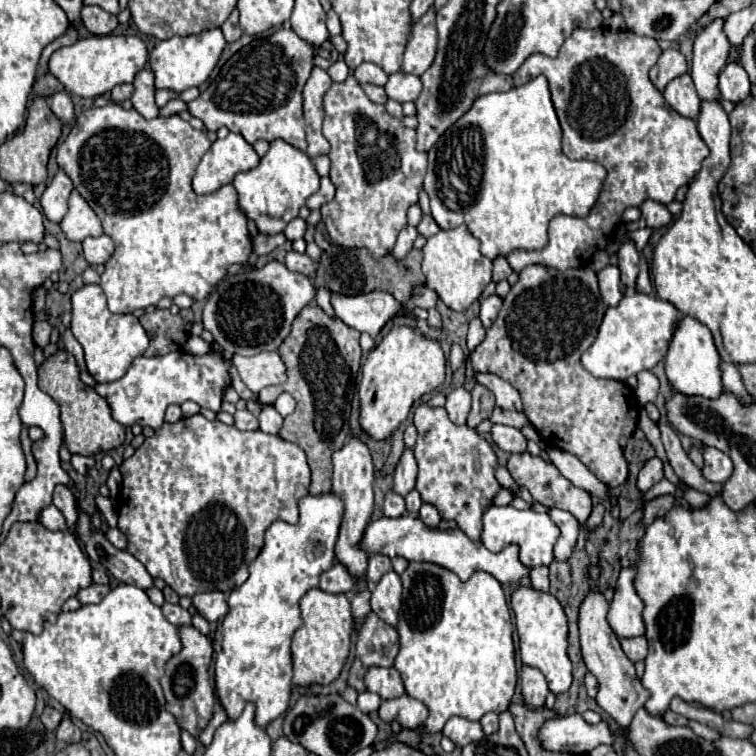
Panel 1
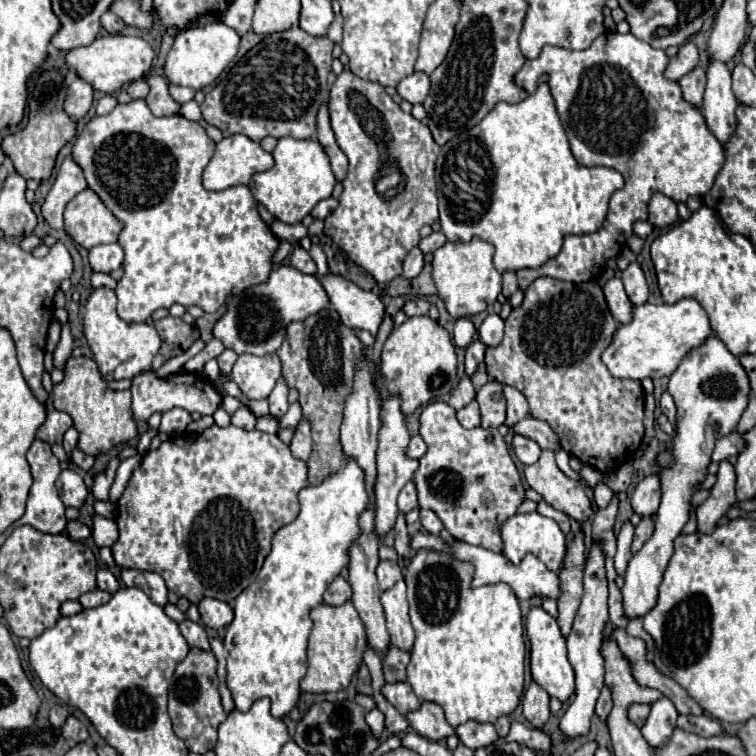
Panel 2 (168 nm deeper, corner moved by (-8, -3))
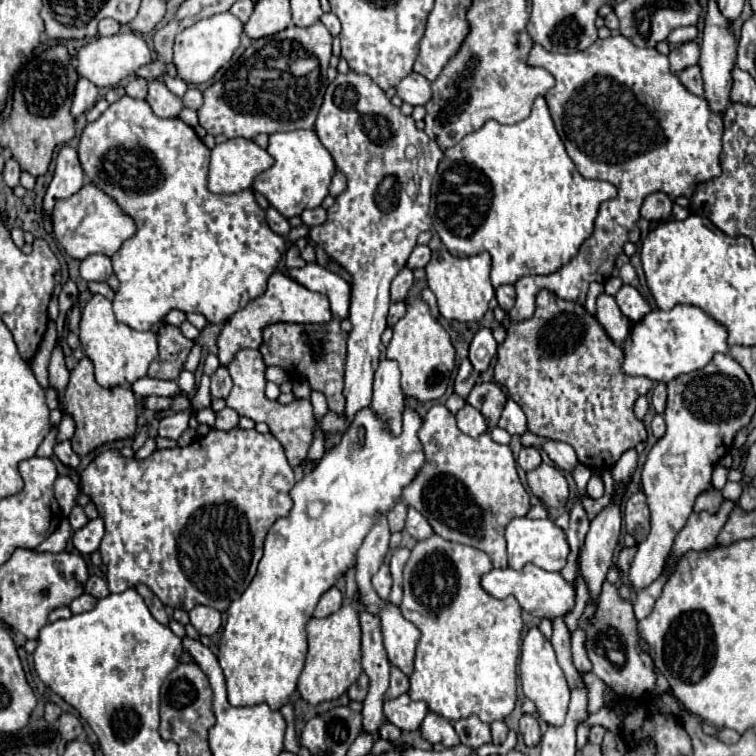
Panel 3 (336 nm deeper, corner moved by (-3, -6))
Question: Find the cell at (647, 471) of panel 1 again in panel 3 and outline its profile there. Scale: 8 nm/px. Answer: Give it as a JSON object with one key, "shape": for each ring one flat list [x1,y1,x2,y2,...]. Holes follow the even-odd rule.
{"shape":[[637,491,627,499,623,519,627,531,635,537,637,543,641,543,649,535,649,507,643,491]]}

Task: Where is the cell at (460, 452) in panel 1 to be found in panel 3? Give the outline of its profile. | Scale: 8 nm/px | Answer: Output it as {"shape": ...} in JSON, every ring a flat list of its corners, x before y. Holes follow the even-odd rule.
{"shape":[[433,405,419,429,425,465,403,489,407,505,427,517,443,539,465,543,485,551,495,567,507,567,503,531,515,517,529,511,529,495,521,485,509,445,499,445,489,433,477,439,459,431,455,415,445,405]]}

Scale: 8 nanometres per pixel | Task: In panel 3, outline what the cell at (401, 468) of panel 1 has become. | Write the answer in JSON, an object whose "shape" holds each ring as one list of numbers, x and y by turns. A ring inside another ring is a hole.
{"shape":[[401,499,395,501,395,507,387,513,387,519,389,519,391,531,401,531,405,525,405,519,407,519,407,505]]}

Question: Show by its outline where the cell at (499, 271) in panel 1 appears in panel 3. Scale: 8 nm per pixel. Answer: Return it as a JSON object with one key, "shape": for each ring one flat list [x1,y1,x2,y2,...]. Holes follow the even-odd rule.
{"shape":[[501,285,501,287,497,287,495,297,499,301,499,307,503,311,509,311,513,307,513,303,515,303,515,287,513,285]]}

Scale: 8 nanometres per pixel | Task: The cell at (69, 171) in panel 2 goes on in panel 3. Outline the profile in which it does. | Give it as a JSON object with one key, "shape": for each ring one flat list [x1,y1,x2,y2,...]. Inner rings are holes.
{"shape":[[61,147,59,155,57,155,53,179,51,179,47,193,43,197,43,213,51,219,55,203,59,199,75,195,83,185,85,185,85,173,77,159,77,149]]}

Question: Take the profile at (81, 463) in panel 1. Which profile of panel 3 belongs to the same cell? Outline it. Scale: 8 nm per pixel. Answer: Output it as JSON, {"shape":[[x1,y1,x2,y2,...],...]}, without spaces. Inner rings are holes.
{"shape":[[69,441,57,443,57,445,55,445,55,455,57,455,57,459,59,459,63,465,69,465,69,467,73,467,73,469,79,467,79,455,71,449,71,443,69,443]]}

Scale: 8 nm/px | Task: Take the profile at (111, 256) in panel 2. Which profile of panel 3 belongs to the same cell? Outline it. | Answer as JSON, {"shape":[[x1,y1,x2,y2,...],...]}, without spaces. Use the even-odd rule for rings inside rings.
{"shape":[[89,255,81,261,81,277,85,281,107,281,113,273,111,259,107,255]]}

